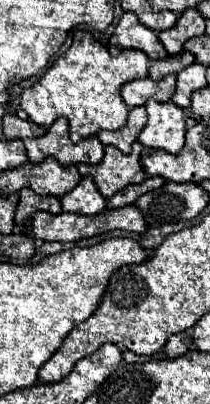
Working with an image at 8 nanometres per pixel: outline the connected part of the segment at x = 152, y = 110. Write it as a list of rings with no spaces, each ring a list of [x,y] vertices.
[[[149,99],[145,103],[147,125],[139,133],[139,143],[151,149],[165,149],[177,153],[185,141],[185,113],[181,107]]]

